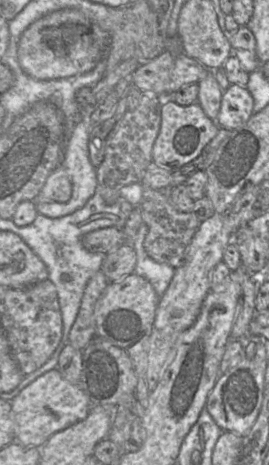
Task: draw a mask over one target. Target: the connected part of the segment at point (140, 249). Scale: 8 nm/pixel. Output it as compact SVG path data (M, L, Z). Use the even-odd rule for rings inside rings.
M145 223L140 225L132 247L136 253L134 273L147 279L159 297L167 290L175 272L175 268L153 260L144 249L144 240L149 231Z

